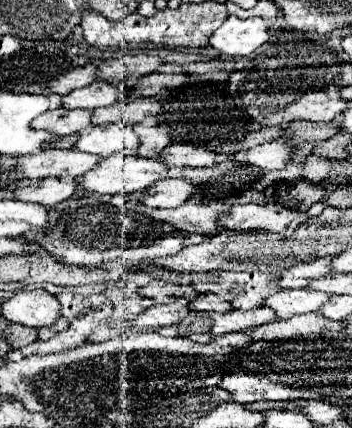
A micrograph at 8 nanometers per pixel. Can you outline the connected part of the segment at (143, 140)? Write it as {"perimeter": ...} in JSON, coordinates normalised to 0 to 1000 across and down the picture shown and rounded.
{"perimeter":[[[381,292],[381,311],[398,325],[398,343],[392,343],[392,362],[398,367],[443,367],[455,348],[477,343],[483,329],[483,311],[460,297],[460,292]]]}

